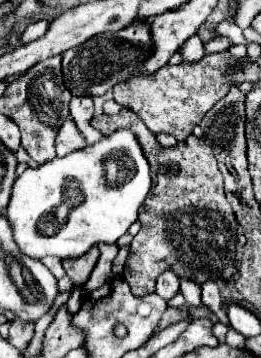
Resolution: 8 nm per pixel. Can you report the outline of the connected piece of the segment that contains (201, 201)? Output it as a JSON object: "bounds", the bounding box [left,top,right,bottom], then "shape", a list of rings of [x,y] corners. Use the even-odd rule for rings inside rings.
{"bounds":[90,108,238,296],"shape":[[[122,108],[116,116],[102,114],[90,122],[104,136],[118,128],[130,128],[150,162],[152,188],[140,206],[138,220],[142,222],[140,232],[130,244],[130,254],[124,264],[122,278],[130,284],[134,296],[144,296],[154,292],[156,278],[172,270],[180,280],[194,280],[200,286],[208,280],[236,280],[236,230],[238,222],[222,190],[222,174],[218,170],[212,148],[190,134],[184,142],[174,148],[162,148],[156,136],[144,128],[144,122],[128,108]],[[194,214],[208,216],[194,216]]]}

